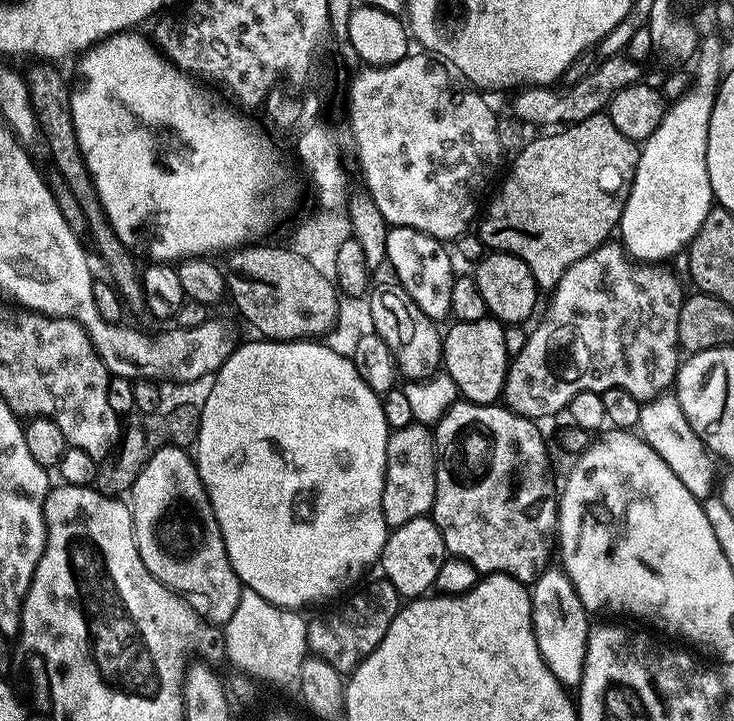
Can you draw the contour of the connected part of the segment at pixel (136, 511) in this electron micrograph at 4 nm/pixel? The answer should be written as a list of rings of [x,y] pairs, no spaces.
[[[165,446],[146,462],[130,493],[134,538],[146,570],[158,582],[188,601],[212,626],[223,626],[238,610],[242,585],[230,566],[226,542],[214,518],[210,498],[196,469],[195,459],[180,448]]]

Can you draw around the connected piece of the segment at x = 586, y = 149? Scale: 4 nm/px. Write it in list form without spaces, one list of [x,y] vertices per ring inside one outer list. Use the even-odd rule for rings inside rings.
[[[597,114],[580,120],[577,124],[570,124],[561,127],[559,130],[552,130],[549,136],[540,136],[537,140],[532,140],[516,157],[512,160],[512,169],[508,172],[508,177],[504,181],[499,181],[500,189],[496,192],[496,197],[488,204],[488,213],[479,221],[480,229],[478,235],[480,241],[484,243],[485,249],[493,252],[509,252],[518,258],[522,258],[522,262],[526,262],[526,266],[530,266],[530,274],[534,274],[537,289],[551,290],[556,287],[556,283],[562,278],[562,274],[566,274],[566,270],[570,270],[570,266],[574,266],[574,262],[578,262],[582,258],[586,258],[595,248],[600,248],[609,239],[608,236],[617,231],[620,215],[626,206],[626,198],[632,189],[634,182],[634,174],[638,166],[638,158],[640,157],[640,148],[637,141],[626,138],[626,134],[622,134],[618,130],[618,126],[614,126],[614,122],[610,122],[607,114]]]

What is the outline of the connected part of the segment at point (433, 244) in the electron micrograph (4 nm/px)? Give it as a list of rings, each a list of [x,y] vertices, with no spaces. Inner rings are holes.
[[[393,225],[387,234],[385,259],[393,267],[393,275],[410,298],[433,322],[447,319],[450,315],[451,287],[456,277],[452,266],[452,254],[447,245],[413,227]]]

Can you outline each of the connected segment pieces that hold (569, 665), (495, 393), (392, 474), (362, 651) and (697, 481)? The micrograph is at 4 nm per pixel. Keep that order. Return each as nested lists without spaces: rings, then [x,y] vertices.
[[[549,568],[531,585],[532,597],[532,633],[538,642],[538,650],[550,666],[560,684],[572,690],[582,678],[584,659],[586,658],[586,641],[584,640],[584,615],[580,611],[575,596],[569,591],[568,581],[558,576]]]
[[[485,318],[478,322],[456,322],[442,336],[442,368],[454,378],[456,391],[472,404],[495,404],[501,399],[508,377],[510,358],[506,354],[505,325]]]
[[[412,423],[410,426],[389,431],[386,446],[386,474],[382,490],[382,514],[389,529],[402,526],[419,516],[427,516],[434,506],[436,493],[436,438],[433,429],[426,424]]]
[[[377,578],[361,592],[355,592],[344,598],[349,600],[341,599],[337,608],[308,620],[309,653],[315,659],[330,662],[330,666],[334,666],[334,670],[342,674],[353,672],[375,650],[378,642],[386,638],[390,622],[394,622],[398,610],[402,607],[402,598],[394,590],[392,583],[383,578]]]
[[[675,395],[655,396],[654,399],[641,403],[638,435],[651,446],[654,454],[658,454],[658,458],[662,458],[662,462],[666,462],[666,466],[670,466],[670,470],[674,470],[674,475],[682,481],[686,490],[690,490],[690,494],[694,494],[694,498],[703,502],[713,495],[718,484],[717,461],[702,438],[694,434],[694,426],[686,422],[686,414],[682,414],[682,406]]]

